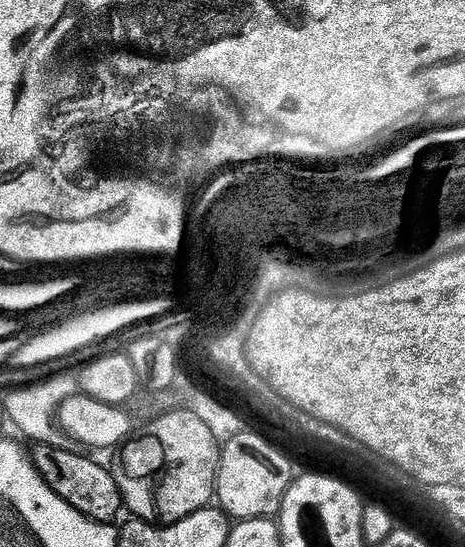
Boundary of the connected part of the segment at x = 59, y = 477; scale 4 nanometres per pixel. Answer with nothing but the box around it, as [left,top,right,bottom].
[32,444,123,523]

